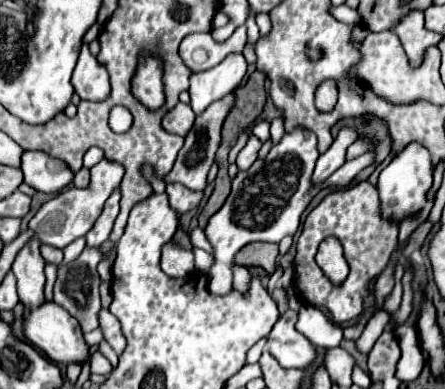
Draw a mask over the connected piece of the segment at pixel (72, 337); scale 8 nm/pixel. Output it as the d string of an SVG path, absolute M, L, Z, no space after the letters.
M46 303L46 305L40 305L38 309L26 311L24 313L24 335L34 347L44 351L48 359L52 359L54 363L64 363L64 365L78 363L84 367L90 361L90 347L84 341L78 321L72 319L72 315L68 315L56 303Z

